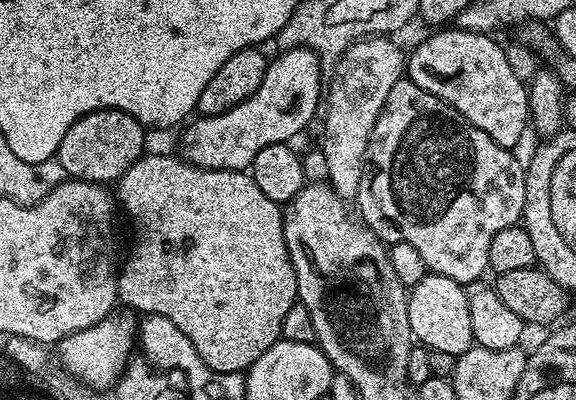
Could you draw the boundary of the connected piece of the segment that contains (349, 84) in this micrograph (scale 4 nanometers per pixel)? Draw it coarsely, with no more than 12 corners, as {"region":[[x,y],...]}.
{"region":[[387,35],[355,41],[325,93],[327,181],[359,196],[369,135],[405,73]]}

